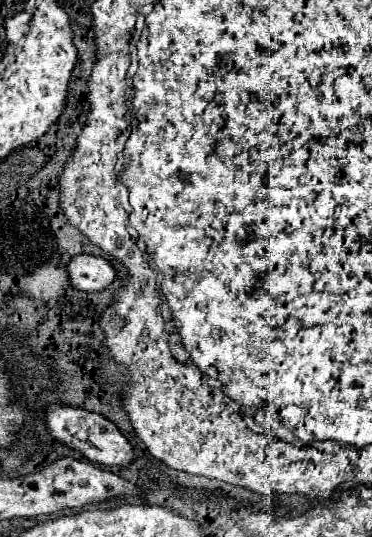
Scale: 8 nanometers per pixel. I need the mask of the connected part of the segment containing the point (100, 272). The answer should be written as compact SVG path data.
M94 255L72 257L66 271L70 285L78 291L102 291L116 277L112 265L106 259Z

